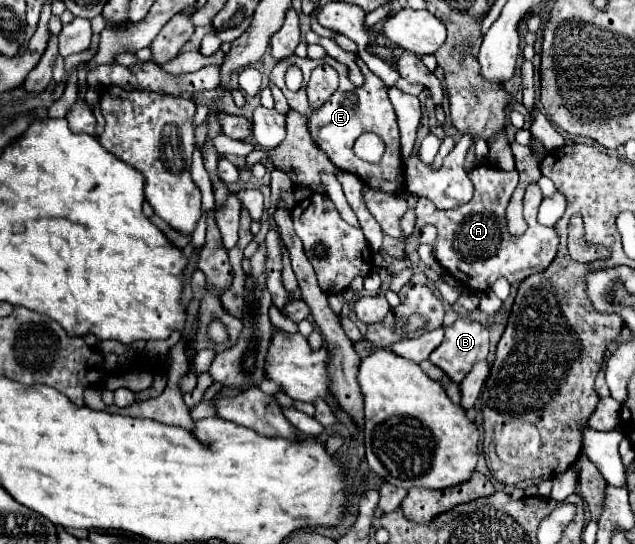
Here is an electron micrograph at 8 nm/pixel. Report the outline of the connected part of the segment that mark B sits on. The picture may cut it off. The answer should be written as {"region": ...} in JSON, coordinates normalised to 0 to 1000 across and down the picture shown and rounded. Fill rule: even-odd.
{"region":[[[720,586],[710,601],[701,601],[701,627],[676,653],[676,664],[694,675],[717,704],[745,678],[748,667],[770,649],[770,612],[745,586]]]}

